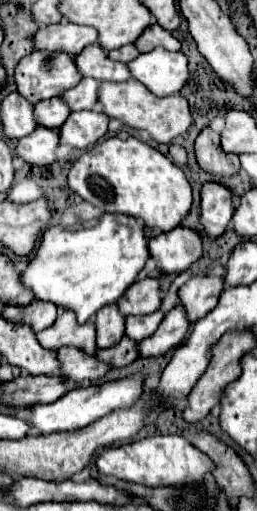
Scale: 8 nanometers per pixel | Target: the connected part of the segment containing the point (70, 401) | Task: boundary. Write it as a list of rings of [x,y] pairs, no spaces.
[[[140,372],[122,378],[122,380],[112,380],[112,382],[102,382],[102,384],[92,384],[88,388],[72,388],[70,392],[66,392],[62,398],[58,398],[56,402],[50,404],[36,404],[32,406],[32,416],[28,418],[28,422],[38,428],[40,434],[54,434],[54,432],[66,432],[66,430],[76,430],[76,428],[84,428],[92,422],[96,422],[98,418],[114,412],[114,410],[126,410],[130,406],[136,404],[136,400],[142,396],[144,392],[144,376]]]

